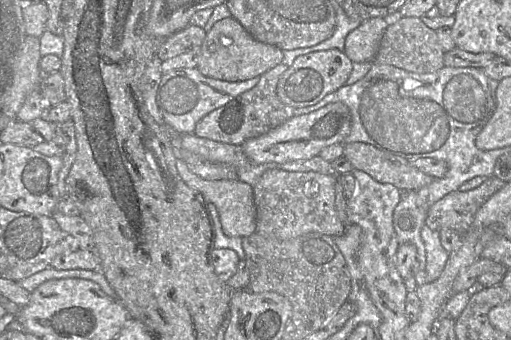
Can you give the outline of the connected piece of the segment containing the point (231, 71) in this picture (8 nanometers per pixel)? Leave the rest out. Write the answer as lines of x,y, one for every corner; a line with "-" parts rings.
232,16
216,22
207,32
200,48
198,70
204,76
228,82
242,82
261,76
282,63
284,57
280,48
256,40

